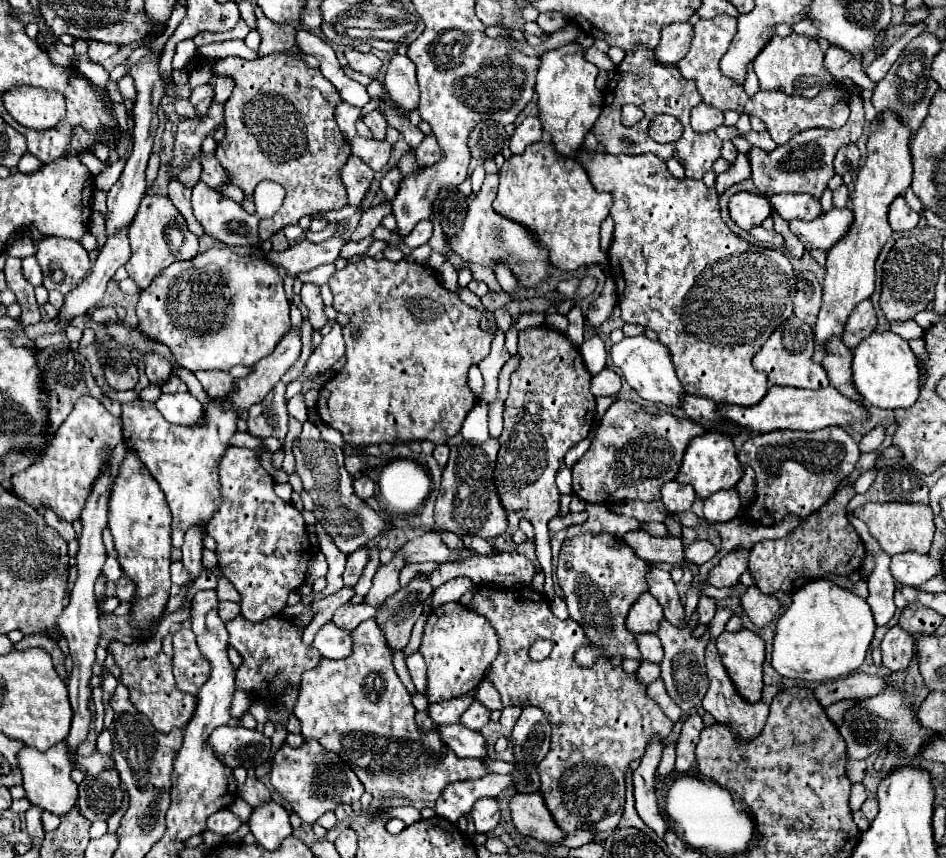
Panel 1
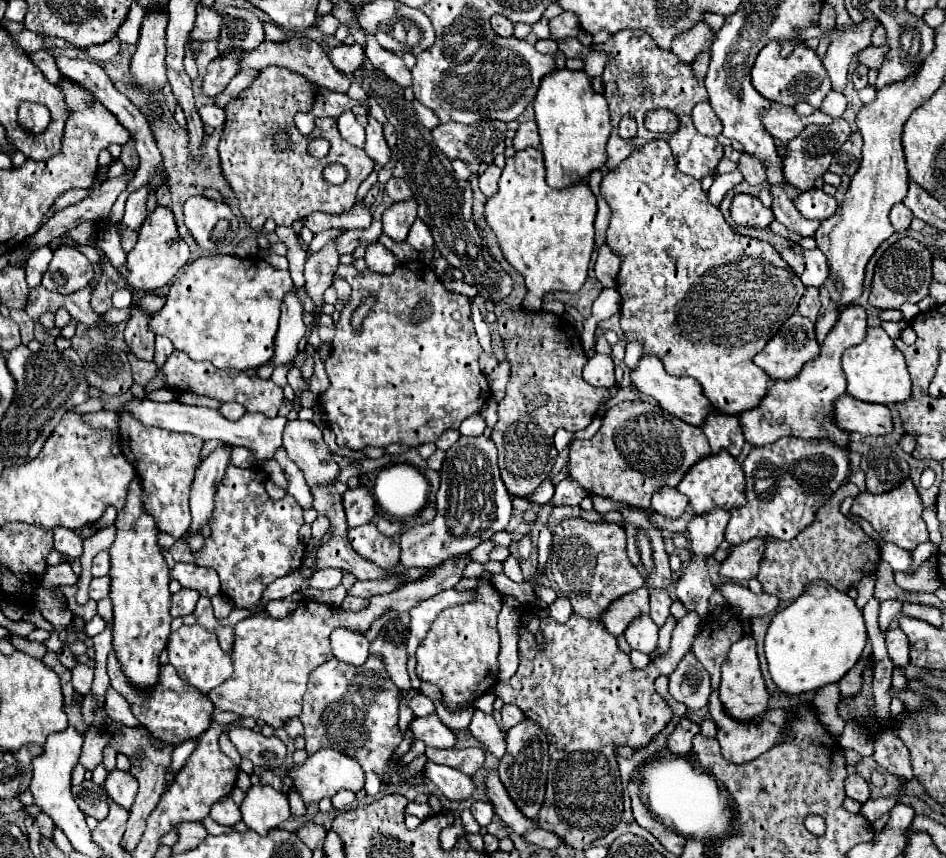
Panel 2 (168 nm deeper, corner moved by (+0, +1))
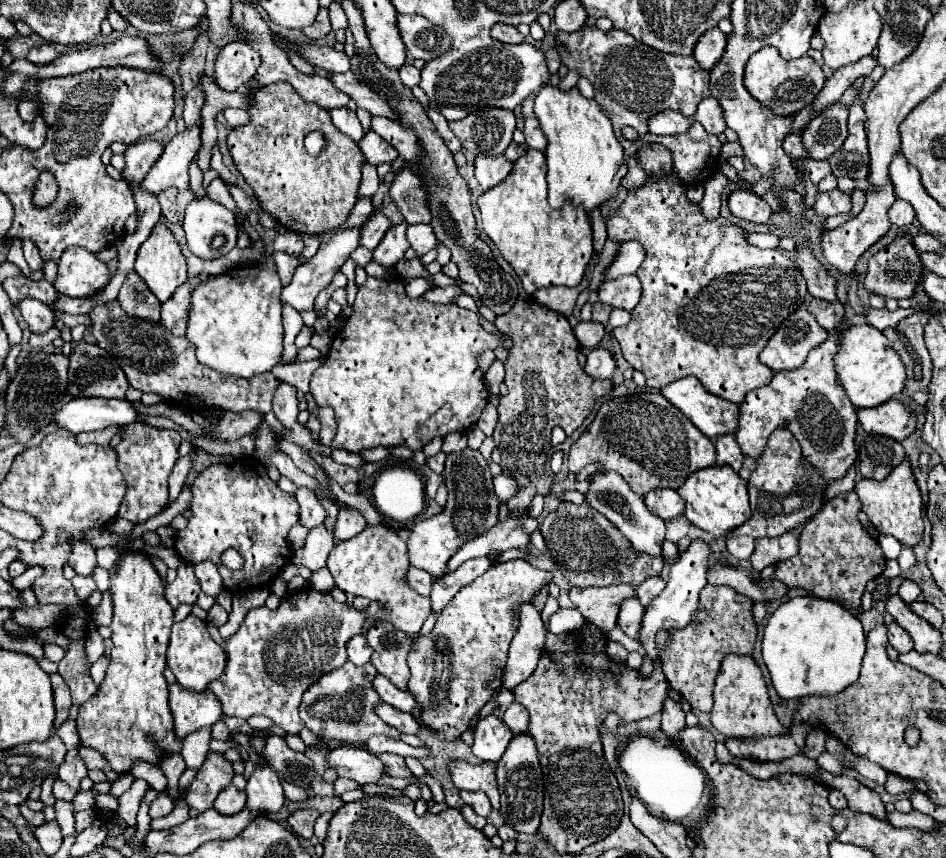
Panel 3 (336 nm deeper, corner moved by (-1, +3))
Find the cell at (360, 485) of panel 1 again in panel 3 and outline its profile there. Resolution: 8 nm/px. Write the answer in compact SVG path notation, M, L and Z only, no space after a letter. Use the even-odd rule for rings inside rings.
M347 508L337 514L333 536L335 536L335 540L349 540L349 538L357 536L359 532L363 532L365 526L367 526L367 522L361 516L361 512L355 508Z

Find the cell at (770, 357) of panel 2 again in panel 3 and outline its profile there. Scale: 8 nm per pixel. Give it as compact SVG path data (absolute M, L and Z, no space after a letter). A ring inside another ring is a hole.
M805 308L795 310L767 342L759 360L773 372L799 368L807 354L827 340L827 330Z

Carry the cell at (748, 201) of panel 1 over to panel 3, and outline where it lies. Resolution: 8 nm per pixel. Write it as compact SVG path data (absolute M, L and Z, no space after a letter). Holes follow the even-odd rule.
M741 188L729 194L729 210L733 216L755 224L765 224L773 214L773 210L763 198L759 198L751 190L741 190Z

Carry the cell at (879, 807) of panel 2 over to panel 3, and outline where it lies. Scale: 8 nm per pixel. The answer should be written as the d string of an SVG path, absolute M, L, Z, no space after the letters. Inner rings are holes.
M888 772L887 782L885 784L885 789L888 793L898 795L901 793L906 793L907 791L910 792L915 788L913 781L894 776L897 775Z

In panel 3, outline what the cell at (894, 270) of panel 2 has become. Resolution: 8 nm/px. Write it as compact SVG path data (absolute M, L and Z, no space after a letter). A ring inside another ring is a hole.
M897 238L869 260L863 284L869 292L881 294L885 298L911 298L919 276L923 274L921 268L923 264L919 252L911 240Z

